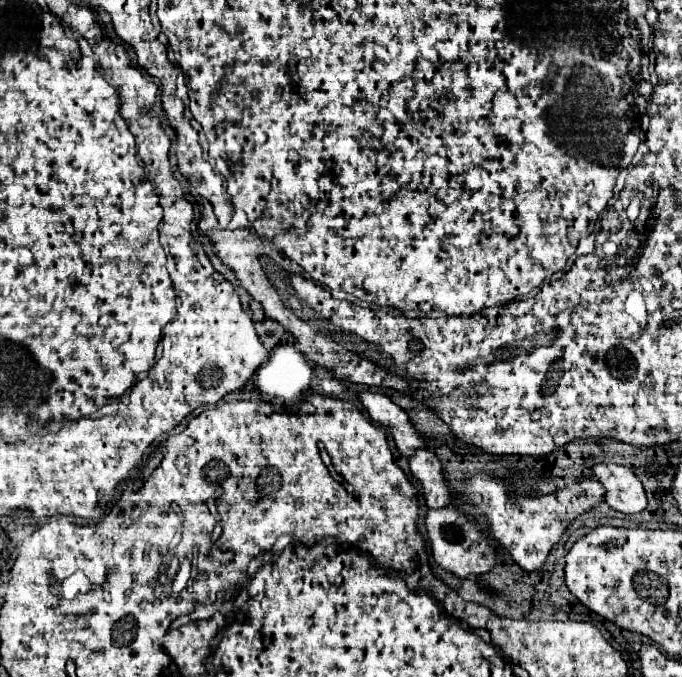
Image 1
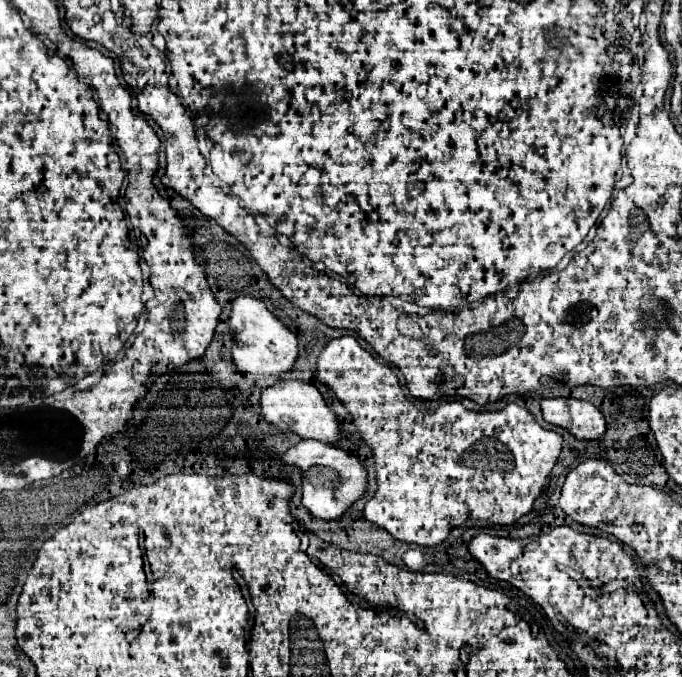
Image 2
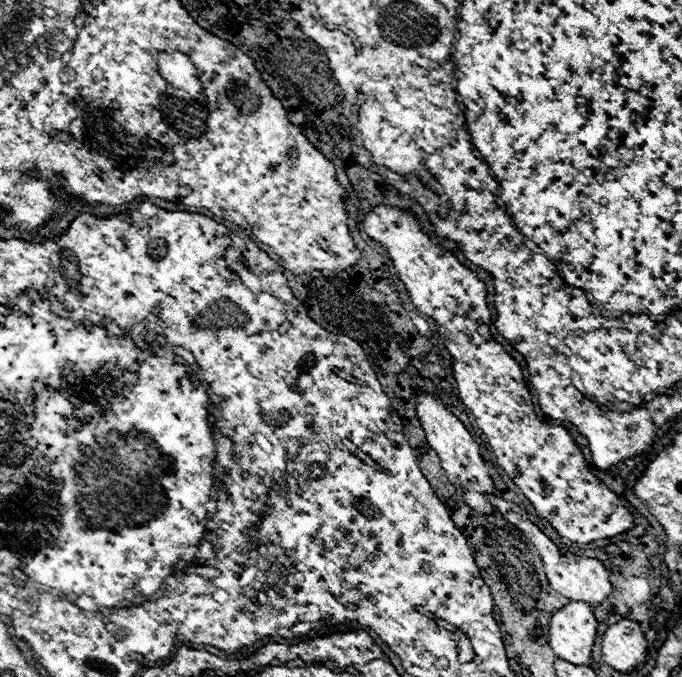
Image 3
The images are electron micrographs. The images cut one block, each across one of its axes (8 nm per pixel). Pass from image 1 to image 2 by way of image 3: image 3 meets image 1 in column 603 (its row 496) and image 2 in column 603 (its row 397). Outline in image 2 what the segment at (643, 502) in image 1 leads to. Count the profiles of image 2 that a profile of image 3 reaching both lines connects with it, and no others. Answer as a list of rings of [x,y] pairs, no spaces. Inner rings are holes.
[[[544,398],[542,400],[544,420],[566,428],[578,440],[594,440],[600,438],[606,430],[606,422],[602,412],[578,398]]]

